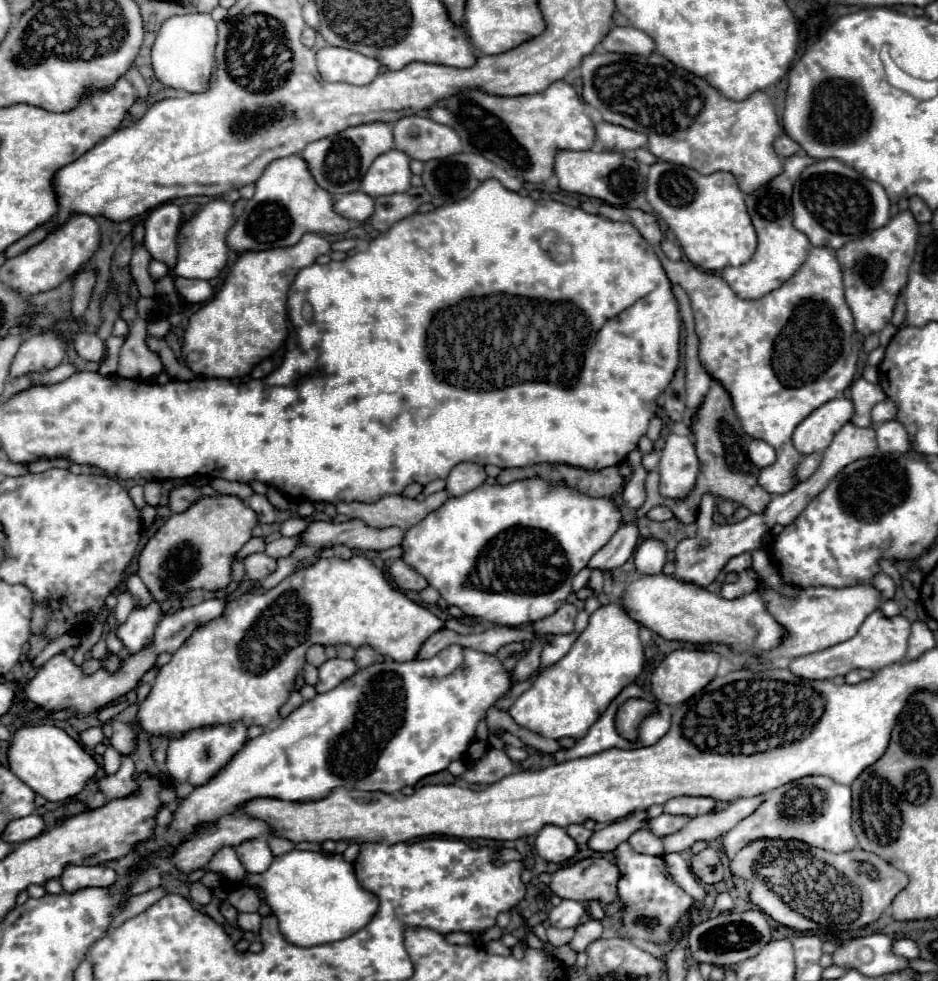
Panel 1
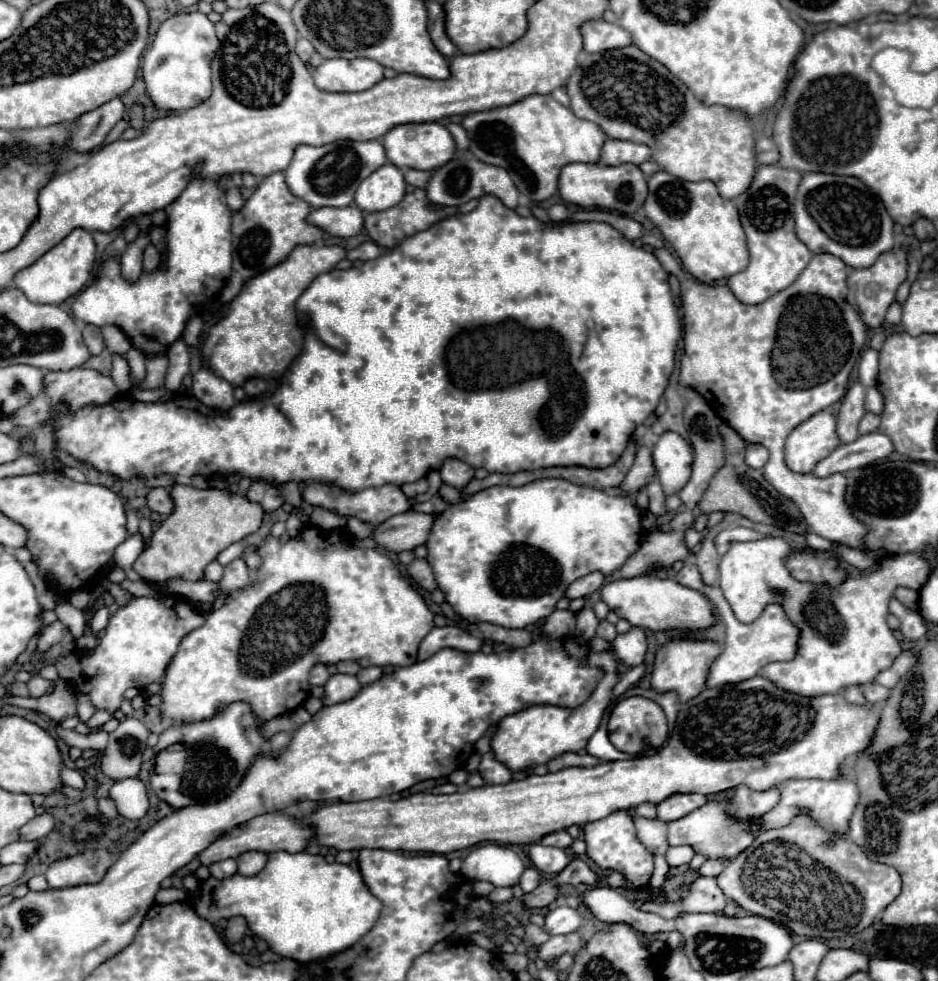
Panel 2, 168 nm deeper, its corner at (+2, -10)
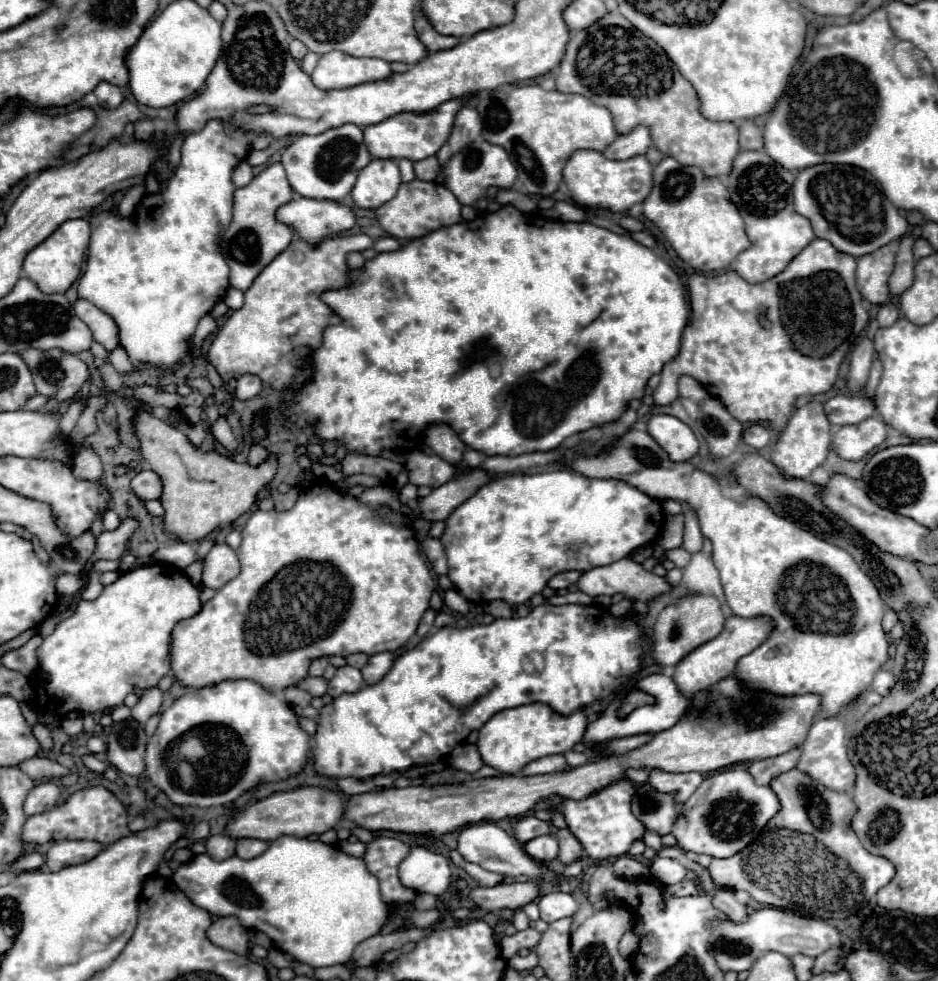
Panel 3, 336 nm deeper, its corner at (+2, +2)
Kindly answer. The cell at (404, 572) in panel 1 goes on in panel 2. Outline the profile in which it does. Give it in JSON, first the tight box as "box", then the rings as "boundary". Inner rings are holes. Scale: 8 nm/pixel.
{"box":[408,560,436,592],"boundary":[[[414,560],[414,562],[410,562],[408,564],[408,578],[412,578],[422,590],[432,592],[436,588],[432,570],[430,570],[430,566],[428,566],[426,560]]]}

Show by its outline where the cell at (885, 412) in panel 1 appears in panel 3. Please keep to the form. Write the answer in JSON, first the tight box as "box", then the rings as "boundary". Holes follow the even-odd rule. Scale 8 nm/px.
{"box":[824,396,876,426],"boundary":[[[834,396],[824,404],[824,412],[830,424],[846,426],[854,422],[862,422],[862,418],[874,416],[876,408],[870,398],[862,396]]]}

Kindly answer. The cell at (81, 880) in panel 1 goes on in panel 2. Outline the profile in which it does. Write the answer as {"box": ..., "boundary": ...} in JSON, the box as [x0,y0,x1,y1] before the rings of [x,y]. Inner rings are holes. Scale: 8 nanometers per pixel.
{"box":[46,850,114,888],"boundary":[[[88,850],[74,858],[66,858],[50,864],[46,880],[50,888],[70,888],[82,884],[98,884],[108,868],[112,866],[114,856],[108,850]]]}

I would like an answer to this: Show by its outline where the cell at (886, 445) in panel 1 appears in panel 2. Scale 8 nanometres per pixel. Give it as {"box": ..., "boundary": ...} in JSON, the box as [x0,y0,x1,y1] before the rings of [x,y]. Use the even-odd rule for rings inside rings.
{"box":[812,432,894,478],"boundary":[[[870,432],[860,436],[856,442],[838,446],[830,456],[820,460],[812,474],[818,478],[826,478],[834,472],[848,472],[854,468],[870,466],[876,460],[884,460],[894,452],[894,444],[886,434]]]}

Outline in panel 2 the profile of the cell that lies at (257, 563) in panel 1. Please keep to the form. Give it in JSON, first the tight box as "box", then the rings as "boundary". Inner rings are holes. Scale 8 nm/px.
{"box":[220,560,252,592],"boundary":[[[234,560],[224,568],[224,576],[220,580],[222,590],[226,592],[236,592],[246,588],[252,582],[252,570],[246,566],[244,560]]]}

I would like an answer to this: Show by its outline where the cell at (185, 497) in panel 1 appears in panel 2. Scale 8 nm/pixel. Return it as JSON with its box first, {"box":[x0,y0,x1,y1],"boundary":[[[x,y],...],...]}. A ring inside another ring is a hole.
{"box":[148,488,174,516],"boundary":[[[154,488],[148,492],[148,508],[158,512],[158,514],[164,514],[164,516],[170,516],[174,512],[174,502],[172,502],[172,496],[170,492],[166,492],[164,488]]]}

